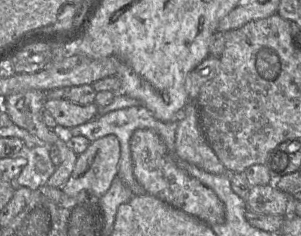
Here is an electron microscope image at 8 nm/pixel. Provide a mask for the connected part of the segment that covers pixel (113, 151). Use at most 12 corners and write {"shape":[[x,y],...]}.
{"shape":[[115,135],[91,142],[78,155],[61,190],[101,197],[117,176]]}

